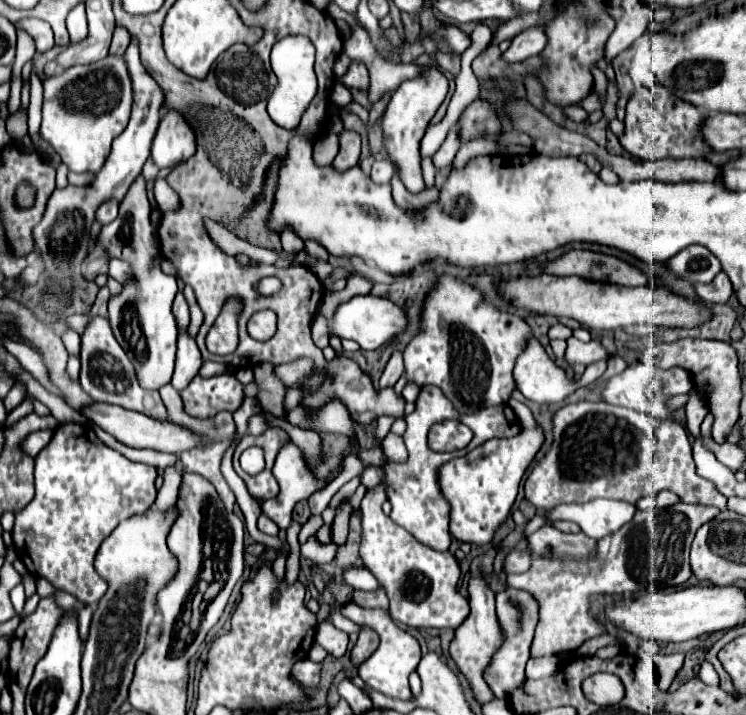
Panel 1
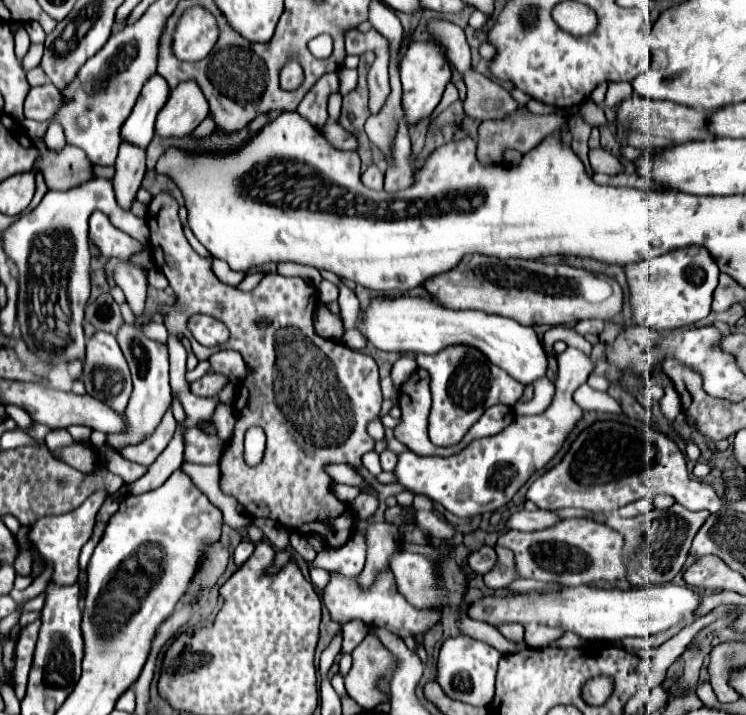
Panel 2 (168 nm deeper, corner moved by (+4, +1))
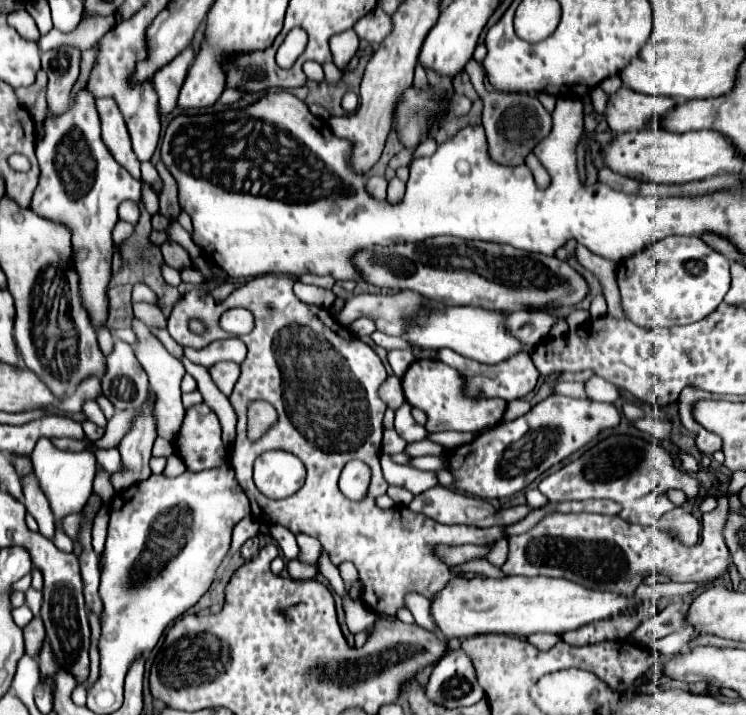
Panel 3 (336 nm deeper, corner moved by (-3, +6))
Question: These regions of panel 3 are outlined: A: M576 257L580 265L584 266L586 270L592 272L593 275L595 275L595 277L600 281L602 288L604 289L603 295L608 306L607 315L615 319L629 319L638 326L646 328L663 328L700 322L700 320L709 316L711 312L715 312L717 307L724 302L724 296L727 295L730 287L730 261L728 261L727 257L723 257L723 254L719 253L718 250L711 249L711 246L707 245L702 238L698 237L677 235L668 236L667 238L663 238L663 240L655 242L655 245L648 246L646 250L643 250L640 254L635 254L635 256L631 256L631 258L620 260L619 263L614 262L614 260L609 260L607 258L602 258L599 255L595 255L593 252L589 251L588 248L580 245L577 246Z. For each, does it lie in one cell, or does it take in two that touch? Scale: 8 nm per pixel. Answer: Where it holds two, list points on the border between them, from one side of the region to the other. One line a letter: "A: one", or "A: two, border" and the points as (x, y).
A: two, border (618, 263), (615, 266), (615, 279), (619, 290), (619, 303), (627, 318)

